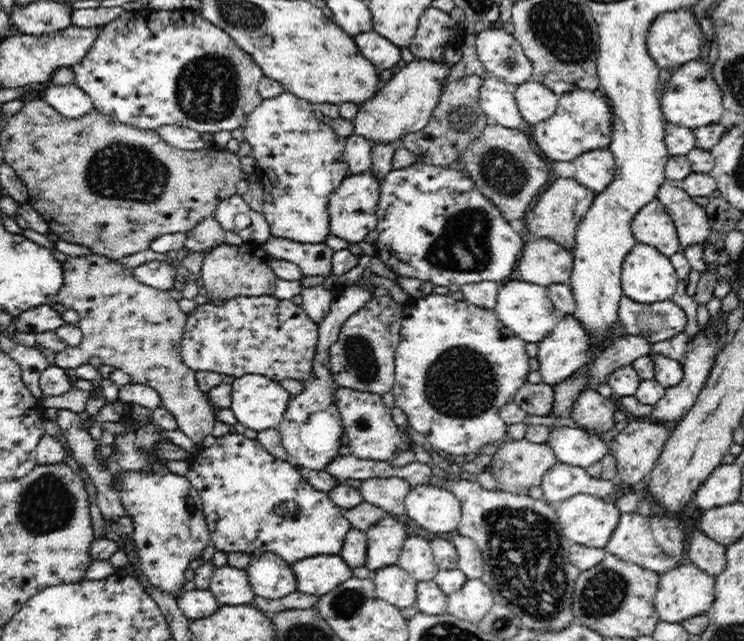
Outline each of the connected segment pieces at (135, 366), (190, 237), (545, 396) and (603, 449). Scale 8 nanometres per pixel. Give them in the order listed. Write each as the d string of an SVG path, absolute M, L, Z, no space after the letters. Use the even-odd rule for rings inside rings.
M102 255L86 257L69 256L63 263L64 286L60 288L55 298L56 305L61 309L76 310L79 314L77 328L80 330L80 340L71 343L62 352L55 353L54 365L60 368L78 368L88 363L89 358L97 356L101 364L108 364L114 368L120 368L130 374L132 382L143 384L158 391L161 406L168 409L177 422L177 429L182 431L195 443L201 443L202 439L213 432L216 411L207 393L200 390L195 379L195 370L188 368L181 357L180 344L184 334L186 313L179 307L179 301L170 297L167 291L151 288L137 282L132 273L124 270L116 261L112 261Z
M216 217L204 218L195 228L185 233L186 240L182 250L188 255L206 254L210 249L224 243L225 232Z
M544 382L523 384L515 394L513 401L528 415L546 416L553 409L555 389Z
M554 428L547 443L560 462L582 468L609 454L607 442L580 428Z

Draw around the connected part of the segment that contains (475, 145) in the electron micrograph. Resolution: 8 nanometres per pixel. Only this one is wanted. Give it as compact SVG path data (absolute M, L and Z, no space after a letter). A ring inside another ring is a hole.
M487 124L481 135L466 148L462 158L468 177L486 199L498 207L506 221L526 223L528 208L537 200L540 190L550 181L552 169L548 159L534 148L528 133L520 129L507 129Z

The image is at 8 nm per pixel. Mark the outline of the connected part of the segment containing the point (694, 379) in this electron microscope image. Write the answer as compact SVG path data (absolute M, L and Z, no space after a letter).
M719 315L719 324L721 335L716 335L712 331L712 325L709 325L707 330L703 333L698 333L693 342L688 342L688 338L684 333L677 334L668 340L652 343L650 346L650 354L662 355L668 358L673 358L678 360L684 369L684 376L682 382L679 382L678 386L673 386L665 389L665 394L660 400L653 406L652 412L649 415L649 418L653 422L678 422L682 420L682 417L694 406L697 396L700 394L700 391L704 388L704 385L707 382L710 371L712 370L716 352L722 350L724 345L724 333L726 330L726 324L723 321L723 316Z

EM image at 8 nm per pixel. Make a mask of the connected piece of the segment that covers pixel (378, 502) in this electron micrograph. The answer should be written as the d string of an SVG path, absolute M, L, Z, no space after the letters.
M398 477L368 478L360 480L364 501L384 509L392 515L405 514L405 498L410 492L410 483Z

